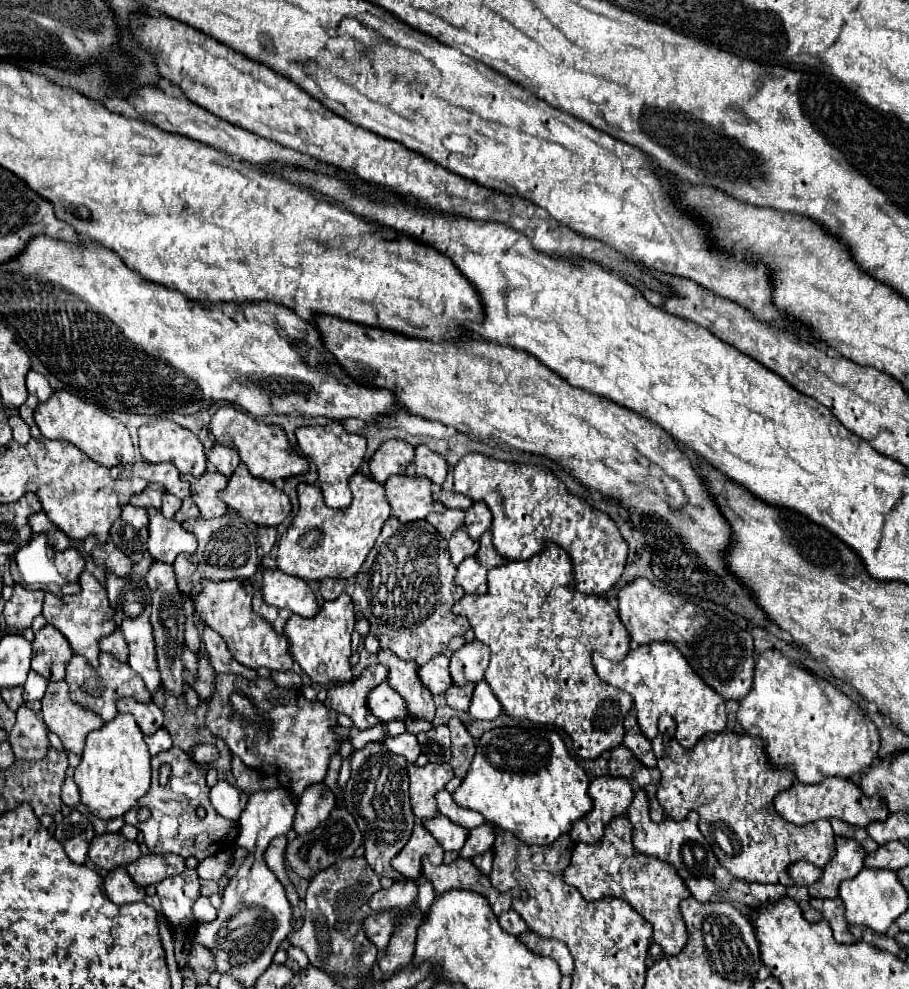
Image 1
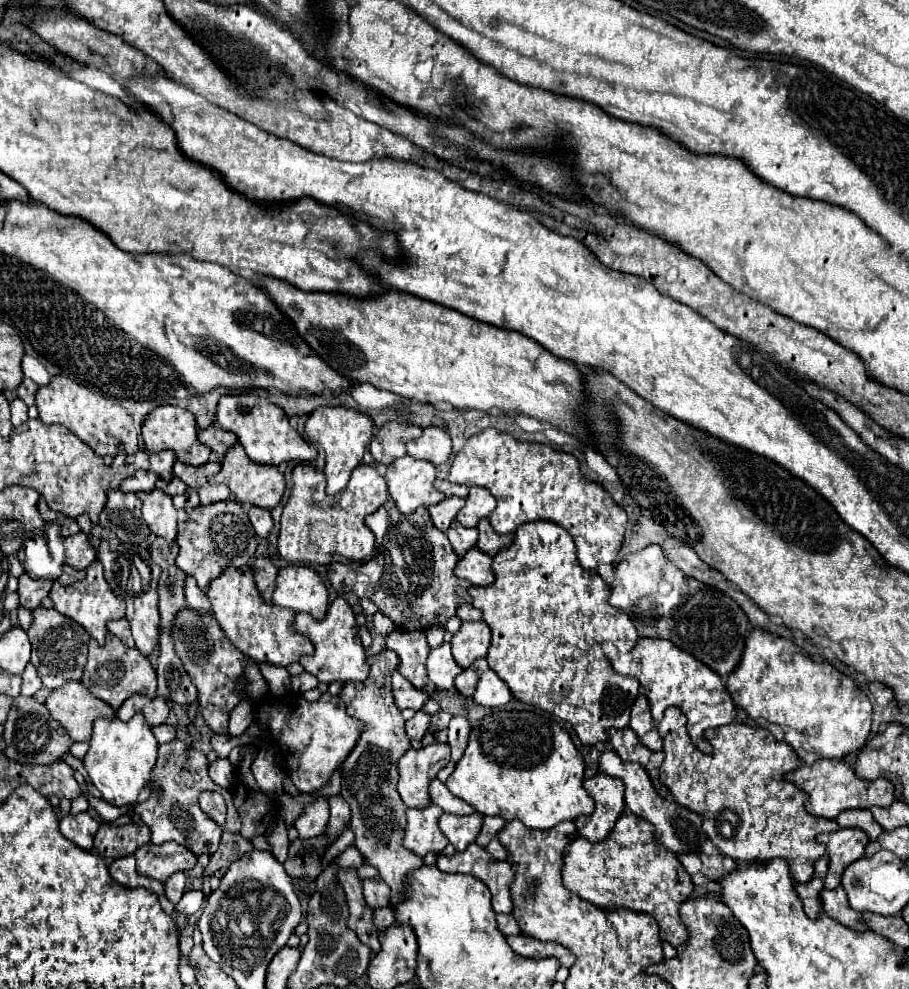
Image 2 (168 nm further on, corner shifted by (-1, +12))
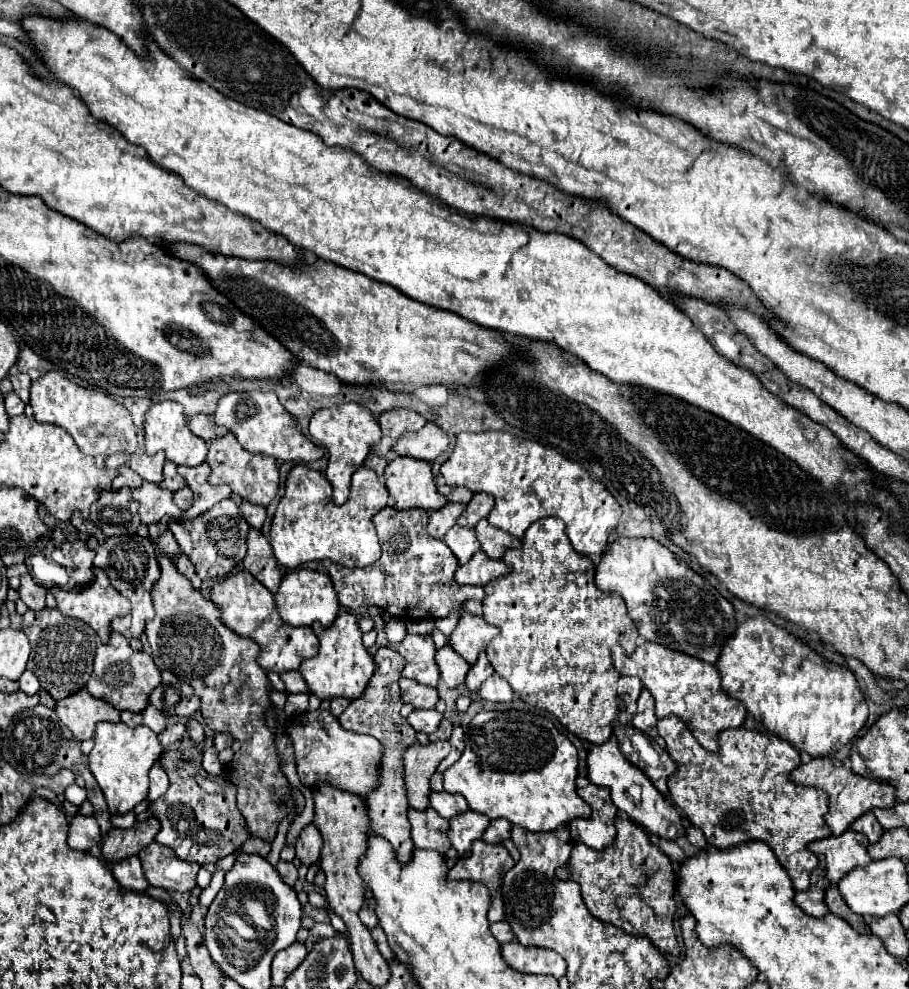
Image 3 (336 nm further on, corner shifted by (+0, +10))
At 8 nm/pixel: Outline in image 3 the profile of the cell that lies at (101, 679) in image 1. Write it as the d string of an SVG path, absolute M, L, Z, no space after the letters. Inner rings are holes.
M113 631L109 643L97 647L95 669L93 669L93 675L91 675L89 683L87 683L87 691L93 697L111 703L119 711L141 713L149 703L151 691L159 683L161 683L161 671L155 665L153 657L149 653L145 653L145 651L133 651L129 641L121 633Z

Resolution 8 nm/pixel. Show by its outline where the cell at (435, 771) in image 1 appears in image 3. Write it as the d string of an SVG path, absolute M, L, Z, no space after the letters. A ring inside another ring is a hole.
M433 741L427 745L413 743L405 751L405 785L409 791L409 805L417 811L429 807L429 779L445 755L449 755L449 741Z

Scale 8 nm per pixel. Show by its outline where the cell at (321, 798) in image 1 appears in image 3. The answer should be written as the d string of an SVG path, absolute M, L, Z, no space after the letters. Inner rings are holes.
M311 823L311 825L307 825L307 827L301 831L301 835L299 835L297 843L295 843L297 859L299 859L305 867L311 867L311 865L319 863L319 859L321 859L321 847L323 847L323 839L321 839L317 827Z

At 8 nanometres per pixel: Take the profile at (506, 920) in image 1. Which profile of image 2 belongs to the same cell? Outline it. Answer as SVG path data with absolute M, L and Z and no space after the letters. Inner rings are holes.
M502 913L502 915L498 915L496 919L498 919L498 929L500 929L504 935L516 935L516 933L522 931L512 913L508 913L508 915Z

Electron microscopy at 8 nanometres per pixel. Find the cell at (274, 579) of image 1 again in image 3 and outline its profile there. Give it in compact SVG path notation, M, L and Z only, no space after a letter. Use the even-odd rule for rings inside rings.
M297 569L297 571L283 575L275 601L281 613L281 619L293 627L313 625L313 623L321 623L323 627L329 627L339 613L339 597L337 597L337 591L329 575L309 571L309 569Z

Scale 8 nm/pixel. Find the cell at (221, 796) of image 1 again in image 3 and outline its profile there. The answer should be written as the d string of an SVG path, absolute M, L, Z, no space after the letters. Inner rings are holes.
M209 747L203 751L203 769L209 773L209 775L223 775L223 765L221 761L217 759L217 749L215 747Z

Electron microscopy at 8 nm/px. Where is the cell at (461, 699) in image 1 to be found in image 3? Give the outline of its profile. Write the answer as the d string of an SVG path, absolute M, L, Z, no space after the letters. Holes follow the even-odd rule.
M481 651L477 663L475 663L475 665L469 669L469 673L467 673L465 685L469 687L471 693L477 693L479 687L481 687L481 683L483 683L487 677L491 677L491 675L493 675L493 667L491 667L491 663L489 663L485 651Z

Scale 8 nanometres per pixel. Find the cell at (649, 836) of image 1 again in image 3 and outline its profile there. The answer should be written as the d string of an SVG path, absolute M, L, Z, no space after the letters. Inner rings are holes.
M611 735L609 741L601 745L591 745L589 755L587 755L587 777L589 781L593 779L595 785L607 787L611 791L613 803L619 807L619 811L625 811L633 821L641 823L649 833L665 837L665 839L677 839L685 835L685 827L681 823L681 815L673 803L669 803L655 787L649 783L647 775L633 767L625 755L619 751L617 737Z

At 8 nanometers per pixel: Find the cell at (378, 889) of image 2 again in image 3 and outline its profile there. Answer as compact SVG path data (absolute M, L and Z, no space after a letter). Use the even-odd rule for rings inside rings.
M365 899L363 907L361 907L361 911L359 911L359 917L361 917L361 921L363 921L363 925L365 925L367 929L377 927L377 923L379 923L379 919L377 919L377 915L375 915L373 909L375 909L375 899Z

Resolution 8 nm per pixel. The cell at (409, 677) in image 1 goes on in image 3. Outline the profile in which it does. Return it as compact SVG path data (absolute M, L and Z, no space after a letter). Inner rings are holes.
M405 635L403 641L389 643L387 647L405 659L405 667L401 671L403 677L437 687L439 667L435 663L435 645L431 635Z

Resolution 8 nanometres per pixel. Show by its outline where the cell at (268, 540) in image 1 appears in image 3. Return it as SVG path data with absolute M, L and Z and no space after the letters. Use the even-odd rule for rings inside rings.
M243 501L243 503L241 503L241 511L243 511L243 517L247 519L247 523L249 523L251 527L261 529L261 525L263 525L263 521L265 521L265 517L267 517L267 515L265 515L265 507Z

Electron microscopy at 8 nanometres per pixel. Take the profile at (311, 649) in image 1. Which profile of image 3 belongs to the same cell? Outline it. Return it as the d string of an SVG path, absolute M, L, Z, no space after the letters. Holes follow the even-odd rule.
M339 613L339 617L333 621L331 627L313 625L315 635L319 637L319 653L313 659L307 659L301 663L299 671L307 683L307 689L317 695L319 699L333 699L333 697L345 697L349 701L363 695L371 675L375 673L373 657L367 653L361 641L361 631L357 627L357 617L351 613Z

